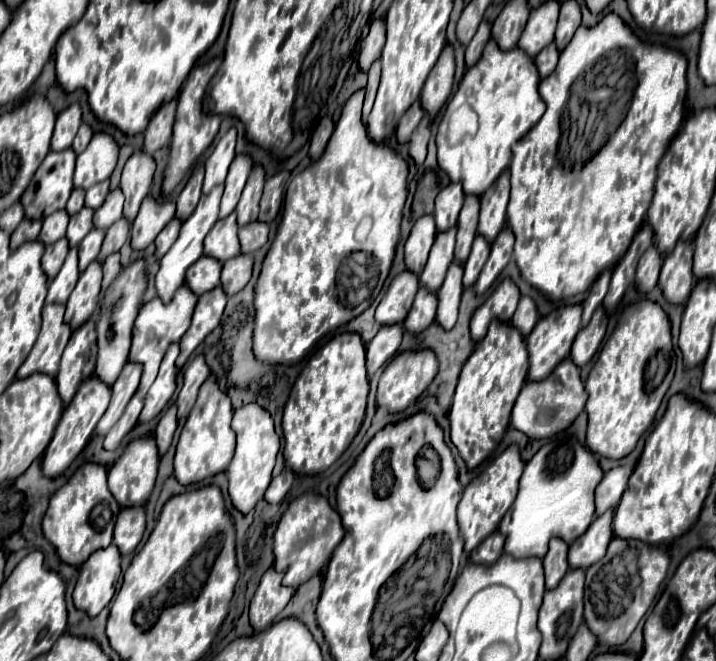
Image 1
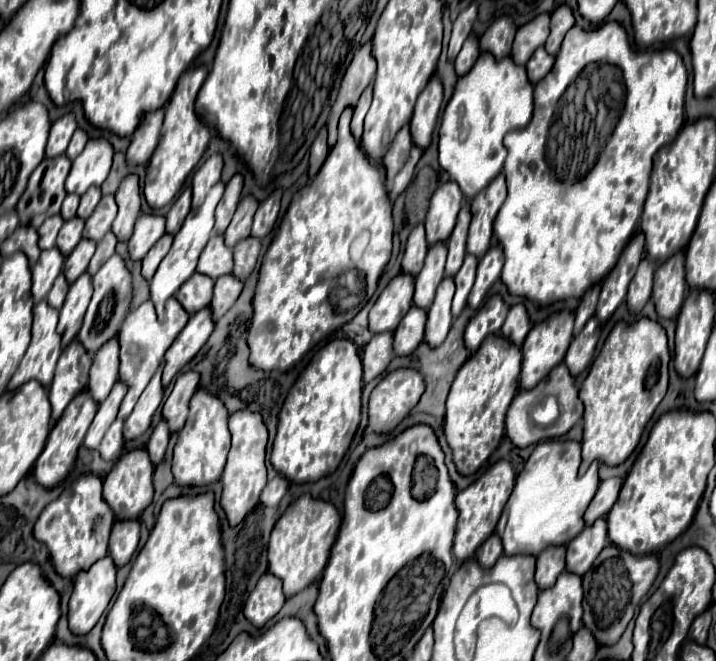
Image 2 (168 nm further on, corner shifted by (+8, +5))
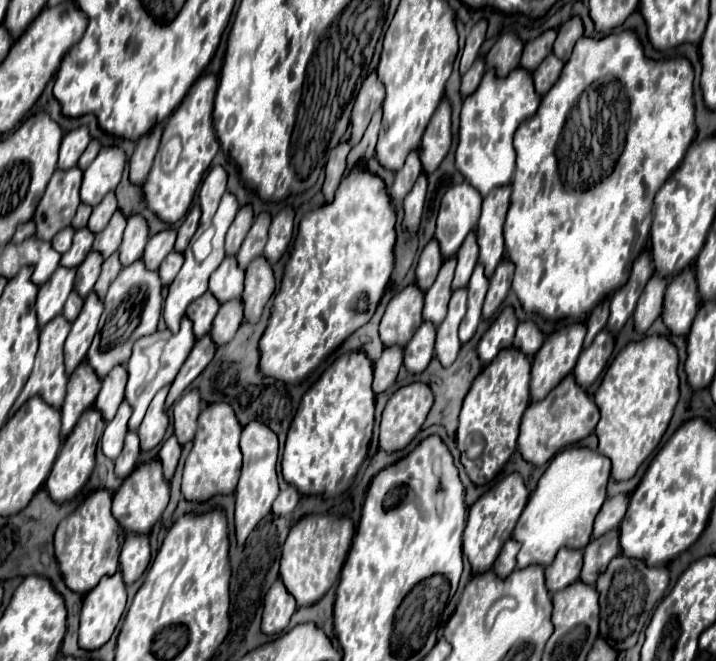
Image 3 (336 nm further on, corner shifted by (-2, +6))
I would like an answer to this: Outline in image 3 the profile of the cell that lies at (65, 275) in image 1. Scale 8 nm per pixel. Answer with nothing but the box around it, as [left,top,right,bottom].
[64,292,84,324]

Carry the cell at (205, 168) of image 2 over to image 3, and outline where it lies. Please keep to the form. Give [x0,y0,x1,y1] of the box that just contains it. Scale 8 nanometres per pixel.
[198,166,226,224]

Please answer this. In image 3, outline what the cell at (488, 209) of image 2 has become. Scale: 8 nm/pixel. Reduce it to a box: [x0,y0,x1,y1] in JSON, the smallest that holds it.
[476,186,510,278]

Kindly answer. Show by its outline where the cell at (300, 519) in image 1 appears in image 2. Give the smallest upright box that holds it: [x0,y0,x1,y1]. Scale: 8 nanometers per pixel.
[268,493,340,597]

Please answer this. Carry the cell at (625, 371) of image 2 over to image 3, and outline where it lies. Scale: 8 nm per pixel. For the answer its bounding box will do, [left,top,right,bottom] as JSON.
[594,336,680,482]

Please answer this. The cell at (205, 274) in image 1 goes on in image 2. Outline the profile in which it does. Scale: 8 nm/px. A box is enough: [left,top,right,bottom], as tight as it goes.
[176,271,214,315]

